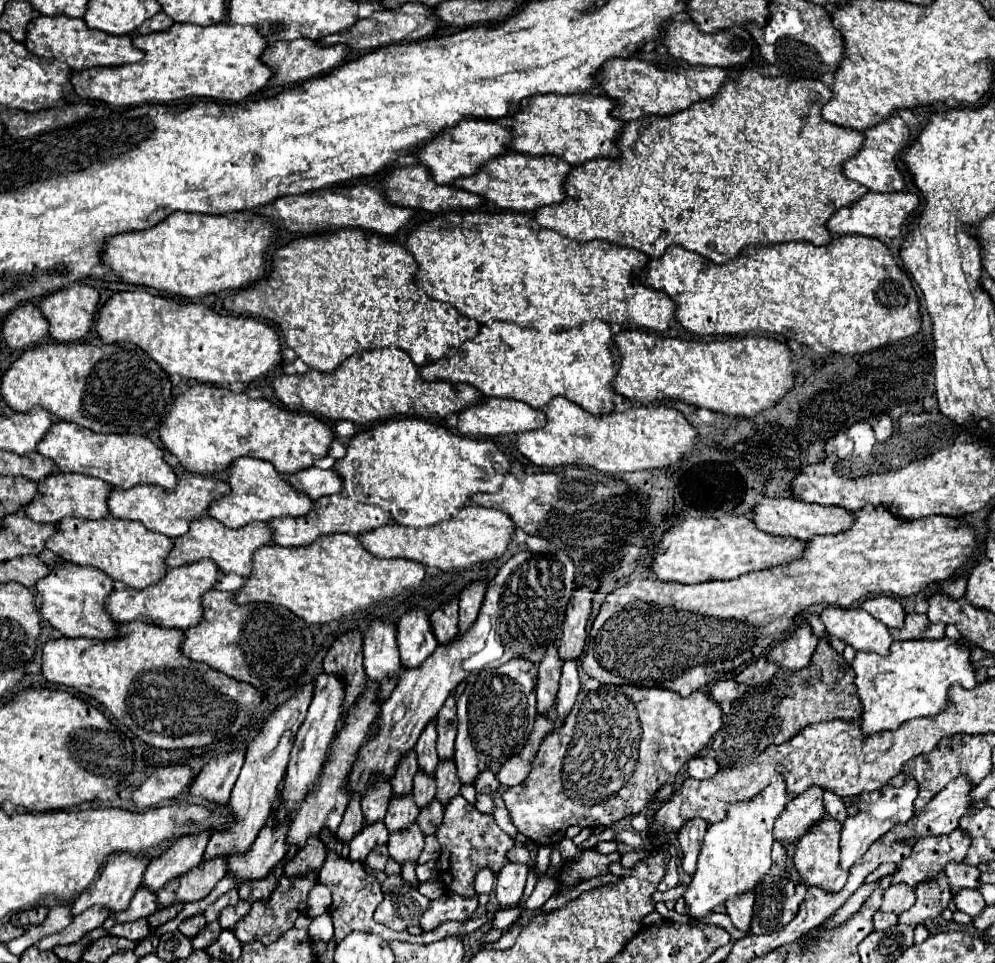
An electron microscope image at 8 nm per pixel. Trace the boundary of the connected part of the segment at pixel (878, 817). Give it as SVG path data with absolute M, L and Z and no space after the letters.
M907 781L903 787L881 787L871 793L863 793L859 797L859 813L855 817L847 817L841 829L841 869L849 871L855 861L863 857L863 853L885 833L895 829L901 823L907 823L913 817L913 803L917 799L917 785L915 781Z

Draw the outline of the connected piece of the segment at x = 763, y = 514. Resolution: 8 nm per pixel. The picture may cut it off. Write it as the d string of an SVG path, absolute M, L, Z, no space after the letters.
M797 497L789 499L761 499L755 505L753 521L771 535L783 535L783 537L797 537L797 539L813 539L815 535L829 535L829 533L841 533L847 531L855 523L855 515L847 511L845 507L829 507L829 505L817 505L817 503L805 503Z

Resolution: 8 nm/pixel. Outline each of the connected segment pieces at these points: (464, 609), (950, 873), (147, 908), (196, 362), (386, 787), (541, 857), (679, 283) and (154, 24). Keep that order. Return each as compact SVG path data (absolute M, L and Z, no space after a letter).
M471 583L463 589L459 601L459 635L469 631L471 625L475 623L481 603L485 599L485 591L487 591L485 583Z
M951 863L945 869L945 875L951 885L951 893L957 895L961 889L977 889L979 887L979 869L969 867L965 863Z
M137 889L137 893L133 895L133 899L129 903L129 909L125 909L123 913L111 915L103 923L103 929L109 931L115 923L127 923L127 921L131 923L131 921L137 921L137 919L145 919L145 917L153 915L157 909L159 909L159 905L155 907L155 893L151 893L147 889Z
M147 291L115 293L99 313L97 333L105 343L131 341L139 345L163 365L173 386L189 379L213 385L249 384L281 363L279 333L255 317L219 315L203 303L179 303Z
M377 781L361 799L361 807L363 807L363 815L365 815L365 823L373 825L377 821L383 821L387 807L391 801L391 785L389 781Z
M540 846L538 849L536 864L535 867L538 874L544 874L547 872L550 864L550 856L552 853L553 847L549 846Z
M863 235L835 237L825 247L811 243L783 243L773 247L749 247L735 259L715 265L707 259L697 269L697 253L671 245L663 257L647 265L647 285L667 291L677 303L677 321L695 335L737 337L741 333L765 333L793 337L803 345L823 345L833 353L857 355L909 339L921 329L919 299L911 277L895 263L885 243Z
M157 13L155 17L147 19L143 25L139 25L139 35L147 35L151 31L165 31L167 27L171 27L171 17L167 17L165 13Z

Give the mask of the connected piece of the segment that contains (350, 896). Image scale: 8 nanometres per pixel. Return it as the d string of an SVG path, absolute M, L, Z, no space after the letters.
M327 853L327 859L323 863L323 867L319 869L319 883L327 885L333 893L333 903L329 907L331 917L333 917L333 925L335 925L335 943L341 943L351 931L365 931L365 933L375 933L379 937L385 937L385 941L402 941L412 944L429 944L441 940L449 935L467 935L480 928L483 924L493 920L494 913L487 913L476 919L469 919L463 922L446 922L433 931L423 932L421 935L411 935L408 931L391 931L385 925L379 925L373 921L373 911L377 909L377 905L383 901L383 893L381 893L381 885L375 877L371 877L363 863L359 861L349 861L349 859L341 859L337 857L337 853Z

